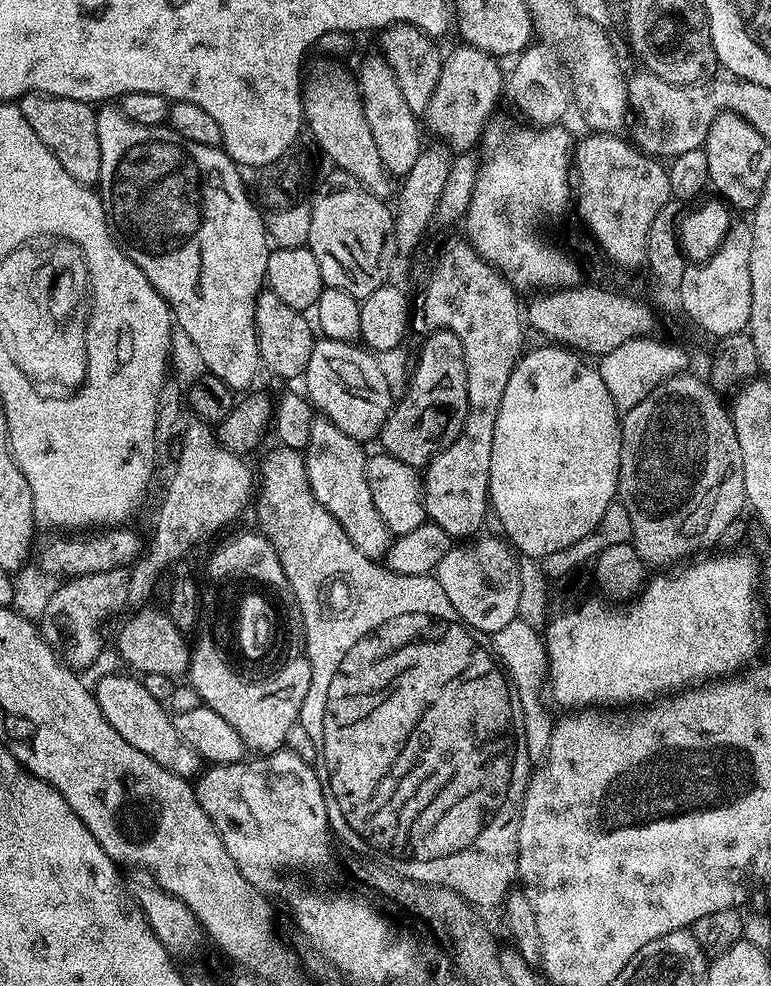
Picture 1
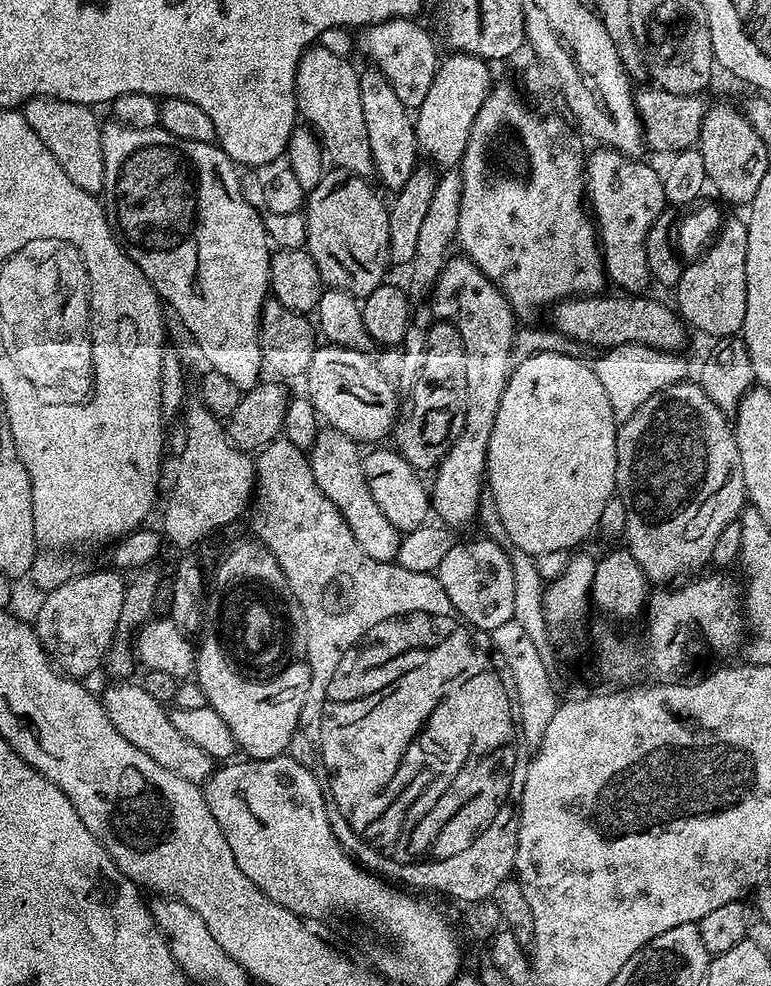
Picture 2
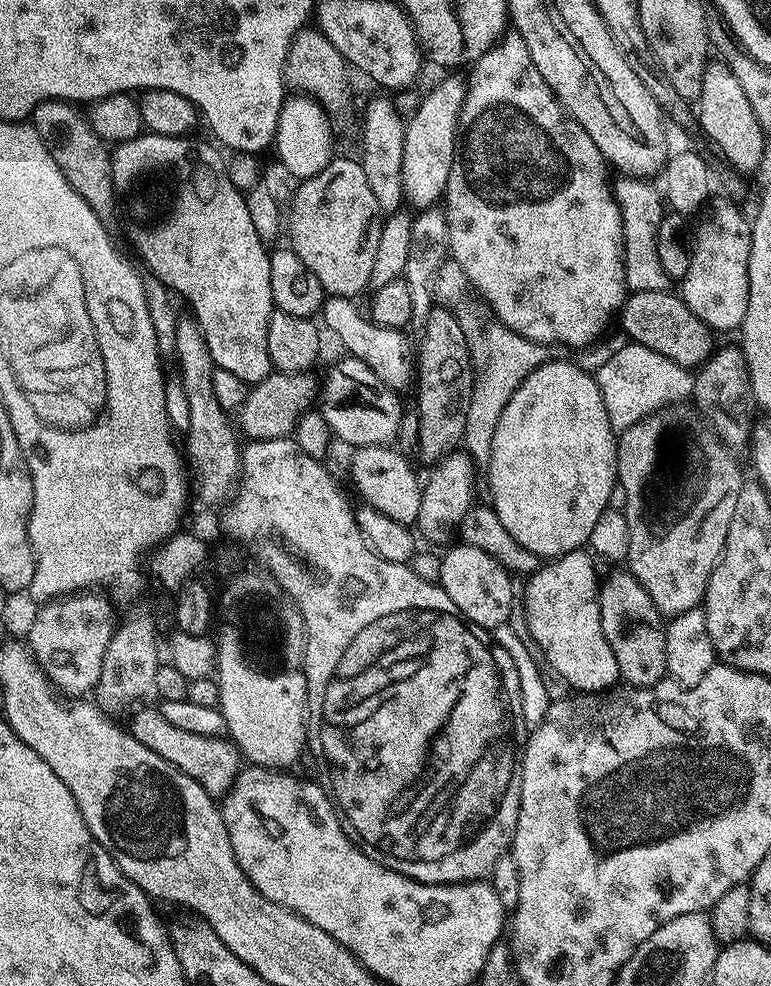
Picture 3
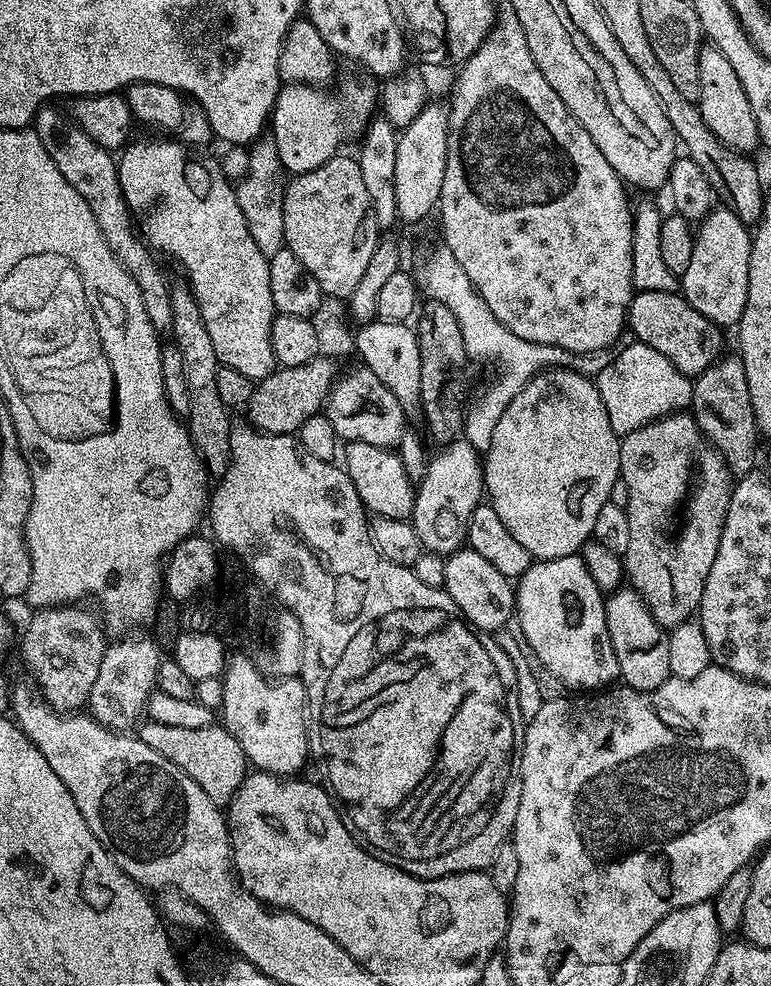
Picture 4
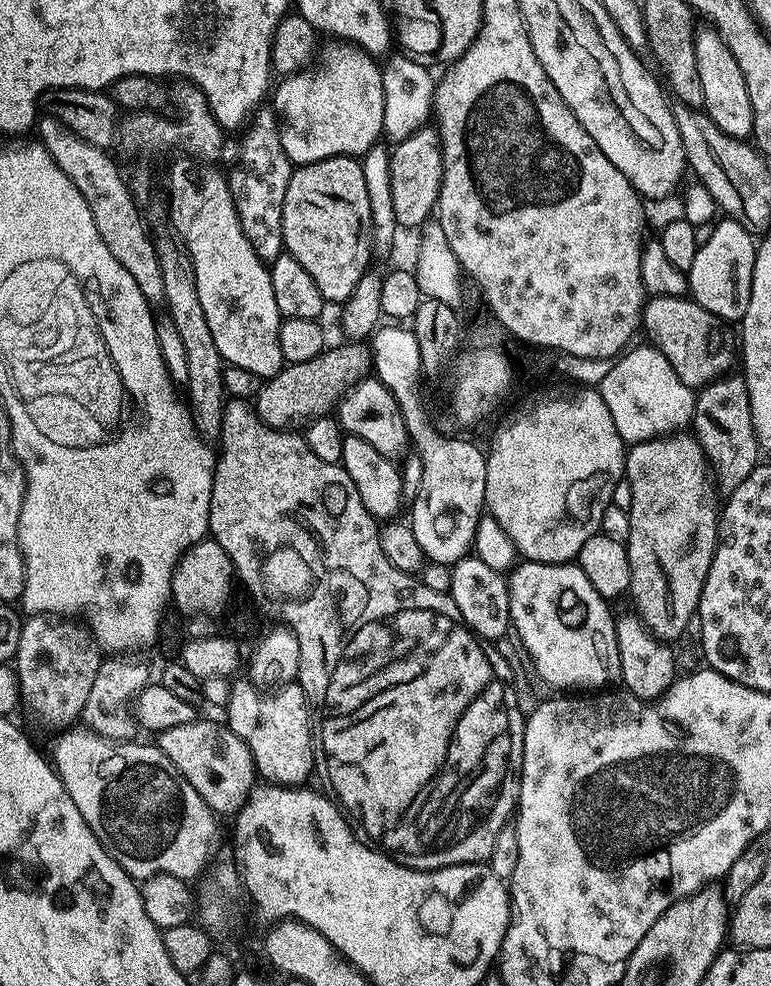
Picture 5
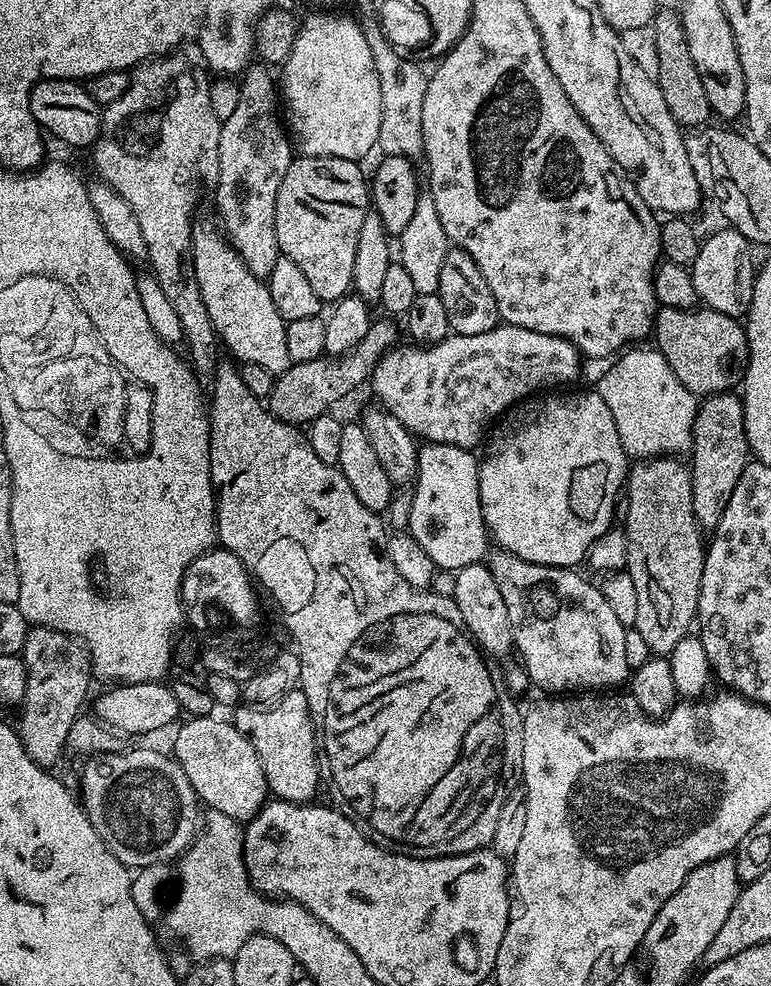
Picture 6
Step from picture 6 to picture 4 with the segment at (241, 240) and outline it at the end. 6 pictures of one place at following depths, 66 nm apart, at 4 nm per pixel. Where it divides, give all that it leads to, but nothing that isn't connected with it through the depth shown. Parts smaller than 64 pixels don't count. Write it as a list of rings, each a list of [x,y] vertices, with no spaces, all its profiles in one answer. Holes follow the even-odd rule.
[[[261,138],[247,149],[248,164],[252,169],[244,176],[241,184],[235,185],[236,197],[238,198],[238,206],[242,206],[242,218],[246,218],[246,226],[250,230],[250,238],[254,238],[254,242],[258,245],[258,250],[262,250],[262,254],[266,257],[278,254],[280,248],[285,247],[283,230],[283,200],[284,188],[280,184],[280,174],[282,175],[282,167],[279,158],[279,152],[272,138]]]

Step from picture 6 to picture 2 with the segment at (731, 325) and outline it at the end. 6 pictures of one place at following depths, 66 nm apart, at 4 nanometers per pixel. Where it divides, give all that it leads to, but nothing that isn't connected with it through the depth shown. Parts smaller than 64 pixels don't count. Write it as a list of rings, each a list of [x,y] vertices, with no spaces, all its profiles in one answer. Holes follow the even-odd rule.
[[[644,294],[604,295],[577,296],[559,301],[551,309],[551,327],[585,346],[592,347],[593,344],[596,350],[617,348],[623,344],[645,344],[659,352],[676,354],[681,351],[689,329],[675,307],[667,308],[660,300],[647,300]]]

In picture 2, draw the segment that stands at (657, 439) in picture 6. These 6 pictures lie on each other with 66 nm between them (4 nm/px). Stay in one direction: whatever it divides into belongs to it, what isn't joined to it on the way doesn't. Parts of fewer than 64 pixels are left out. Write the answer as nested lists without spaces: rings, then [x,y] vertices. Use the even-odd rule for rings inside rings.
[[[623,344],[617,348],[609,348],[601,351],[594,367],[598,374],[598,382],[606,389],[606,398],[610,398],[610,410],[614,410],[614,418],[623,422],[646,402],[658,390],[662,390],[671,384],[679,384],[687,381],[688,364],[683,360],[683,355],[670,352],[659,352],[645,344]]]

